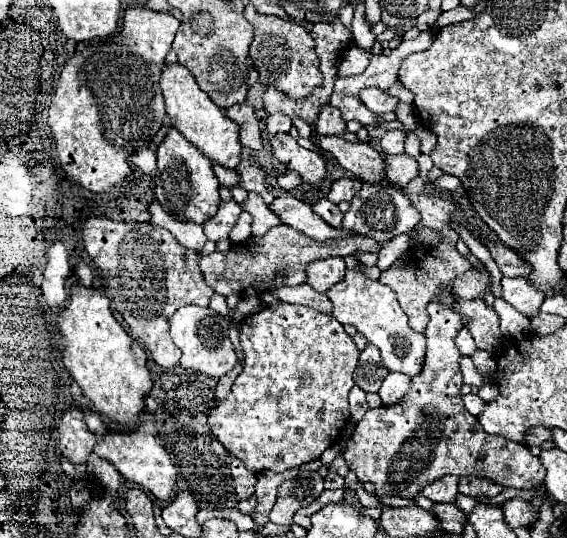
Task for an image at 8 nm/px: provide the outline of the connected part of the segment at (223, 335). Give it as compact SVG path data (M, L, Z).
M183 306L171 316L170 336L175 346L183 352L179 366L189 370L189 374L207 374L211 378L221 378L237 364L237 354L233 352L231 340L227 336L225 316L217 314L211 308L201 306Z

